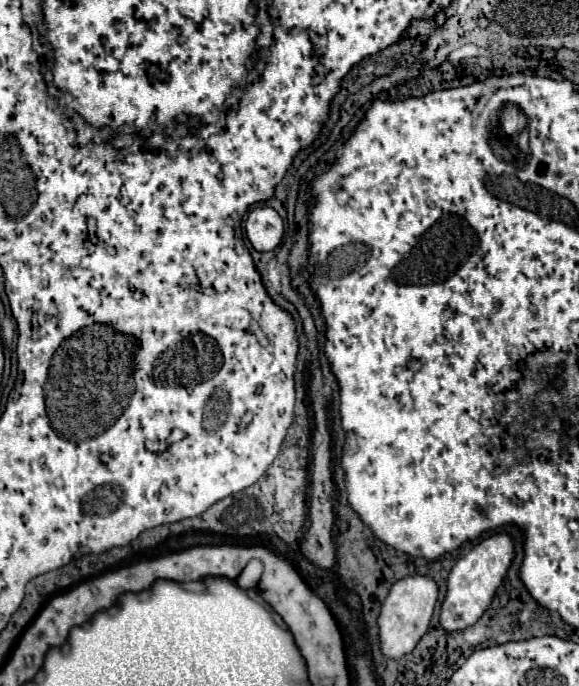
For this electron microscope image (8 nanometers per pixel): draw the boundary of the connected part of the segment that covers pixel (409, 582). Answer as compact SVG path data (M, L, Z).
M415 574L415 576L401 578L391 586L381 606L381 616L379 616L381 652L387 658L399 658L403 654L409 654L417 646L421 636L429 630L437 598L439 598L439 586L431 576Z

